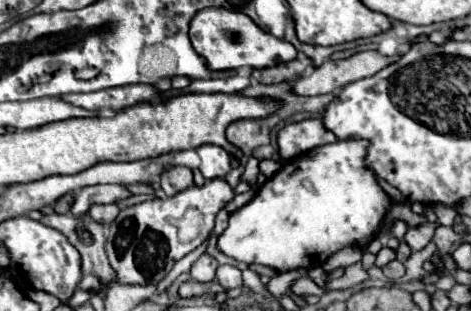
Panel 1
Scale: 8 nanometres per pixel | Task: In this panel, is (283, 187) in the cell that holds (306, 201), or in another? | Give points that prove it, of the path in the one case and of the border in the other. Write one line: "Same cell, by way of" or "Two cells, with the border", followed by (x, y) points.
Same cell, by way of (294, 195)

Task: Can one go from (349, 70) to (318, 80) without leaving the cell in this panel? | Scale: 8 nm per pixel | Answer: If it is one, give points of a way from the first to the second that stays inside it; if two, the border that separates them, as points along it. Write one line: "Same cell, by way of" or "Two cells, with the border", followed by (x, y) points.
Same cell, by way of (347, 70)

